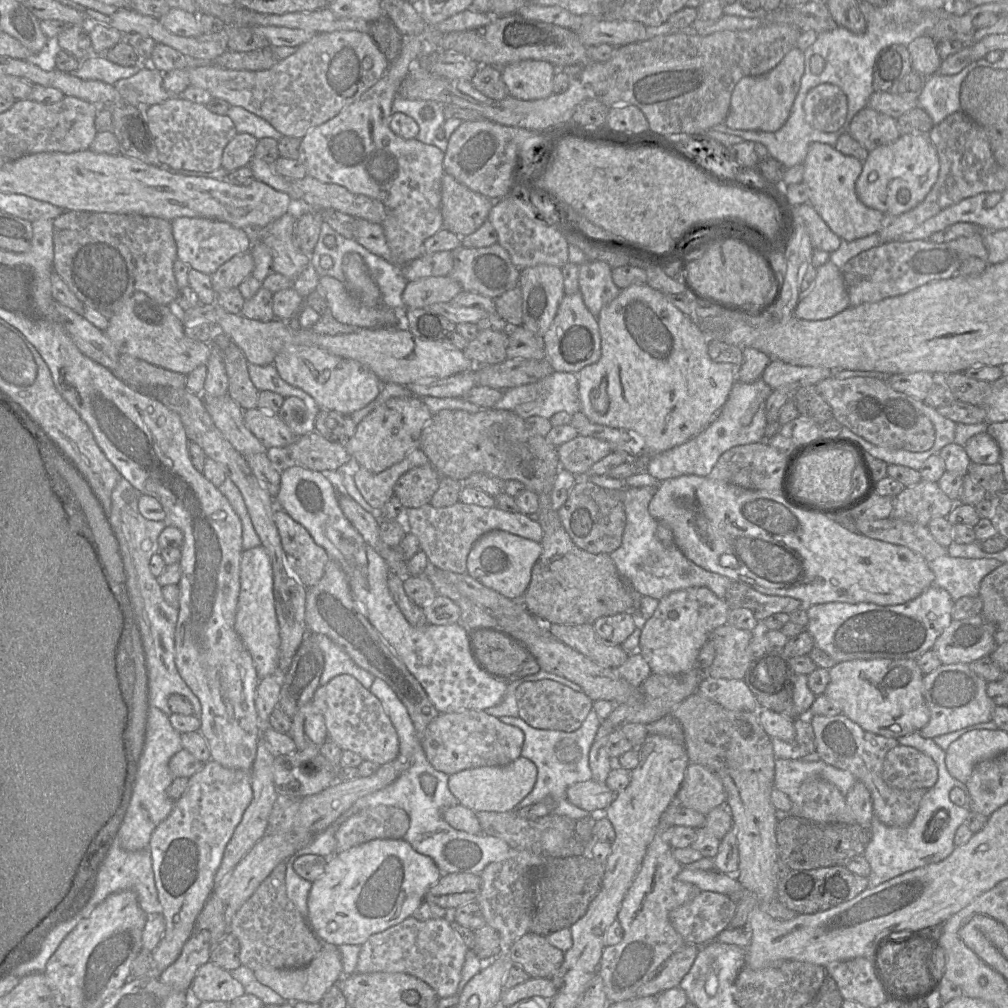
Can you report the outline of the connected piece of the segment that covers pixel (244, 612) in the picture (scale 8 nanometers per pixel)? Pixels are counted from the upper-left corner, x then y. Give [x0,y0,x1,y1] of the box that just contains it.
[234,545,280,679]

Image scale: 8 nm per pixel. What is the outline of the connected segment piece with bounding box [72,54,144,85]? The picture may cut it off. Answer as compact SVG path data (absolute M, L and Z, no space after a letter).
M93 54L81 62L78 70L72 74L83 80L98 80L114 85L117 81L129 78L137 73L144 64L120 66L109 61L104 55Z

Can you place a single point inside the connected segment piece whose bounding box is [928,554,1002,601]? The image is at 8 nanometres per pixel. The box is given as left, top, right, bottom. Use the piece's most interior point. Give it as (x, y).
(960, 577)

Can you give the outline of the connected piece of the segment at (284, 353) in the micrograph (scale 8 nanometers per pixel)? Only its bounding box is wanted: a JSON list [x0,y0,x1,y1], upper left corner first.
[273,346,384,415]

